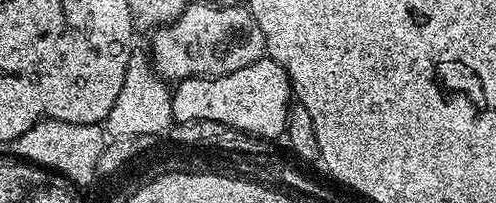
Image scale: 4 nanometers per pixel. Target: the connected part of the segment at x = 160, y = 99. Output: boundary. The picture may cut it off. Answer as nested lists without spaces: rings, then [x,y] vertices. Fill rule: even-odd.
[[[133,52],[129,56],[129,68],[125,70],[125,84],[121,84],[121,93],[117,104],[109,108],[105,130],[112,139],[143,137],[150,139],[151,134],[163,134],[173,126],[172,87],[155,71],[152,60],[146,53]]]

